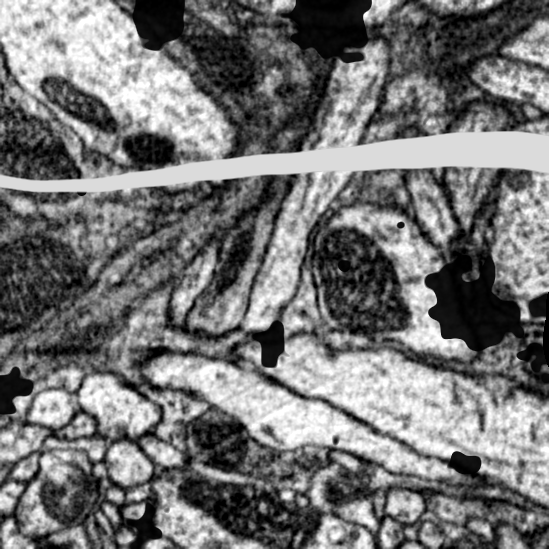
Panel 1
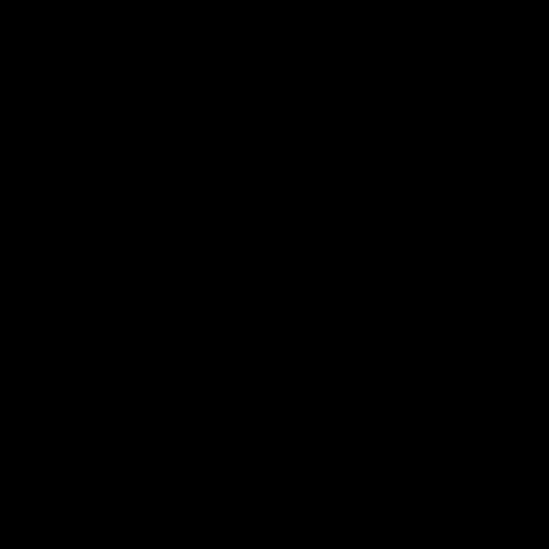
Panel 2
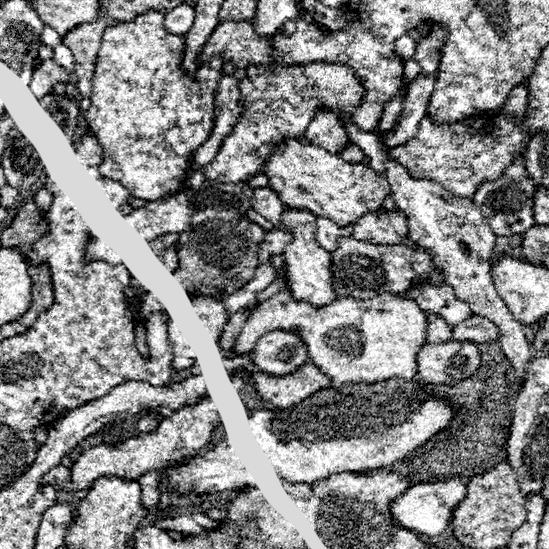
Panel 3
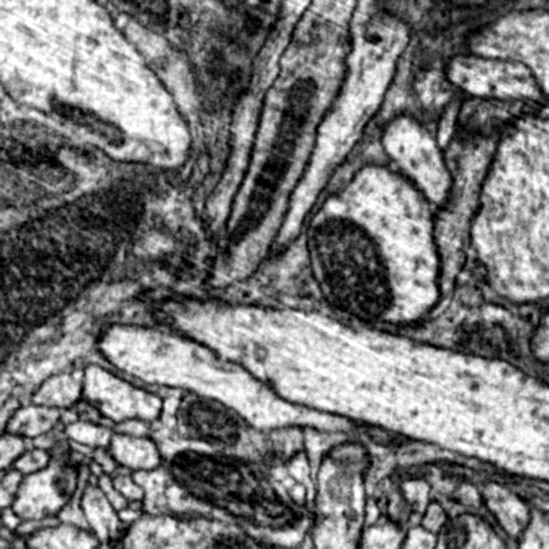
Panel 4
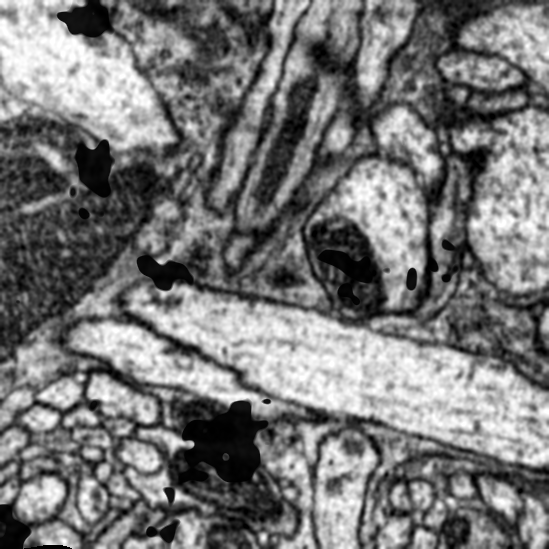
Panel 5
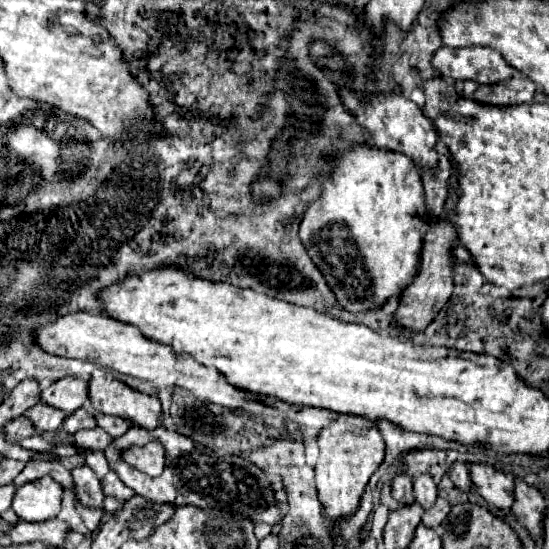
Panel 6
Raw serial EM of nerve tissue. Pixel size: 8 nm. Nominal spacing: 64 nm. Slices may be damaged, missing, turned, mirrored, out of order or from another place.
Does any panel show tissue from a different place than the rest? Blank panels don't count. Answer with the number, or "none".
3

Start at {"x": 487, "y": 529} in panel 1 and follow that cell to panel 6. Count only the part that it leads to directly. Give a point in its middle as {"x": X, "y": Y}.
{"x": 459, "y": 474}

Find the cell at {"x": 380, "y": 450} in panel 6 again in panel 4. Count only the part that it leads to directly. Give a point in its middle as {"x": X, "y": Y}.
{"x": 340, "y": 514}

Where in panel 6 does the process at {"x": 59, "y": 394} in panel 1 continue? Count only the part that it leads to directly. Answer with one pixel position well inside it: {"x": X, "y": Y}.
{"x": 68, "y": 394}

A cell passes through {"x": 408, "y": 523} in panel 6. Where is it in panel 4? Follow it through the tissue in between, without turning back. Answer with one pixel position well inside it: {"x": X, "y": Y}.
{"x": 377, "y": 545}

